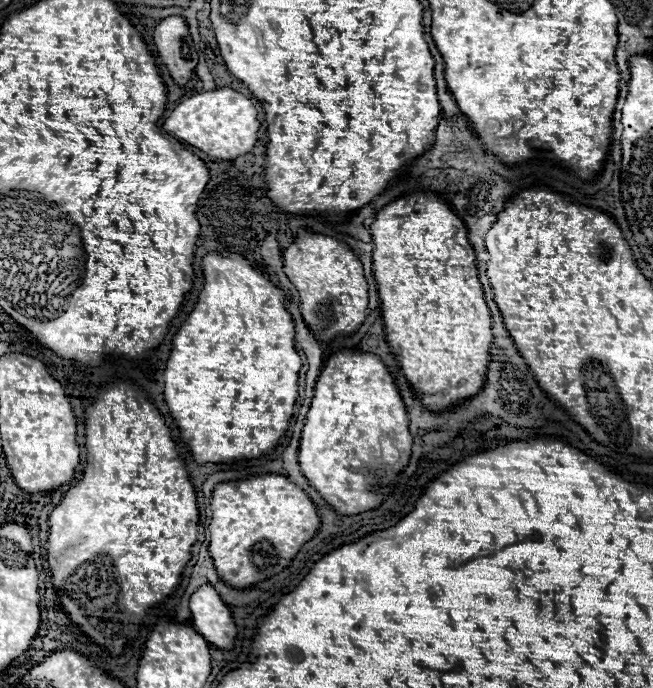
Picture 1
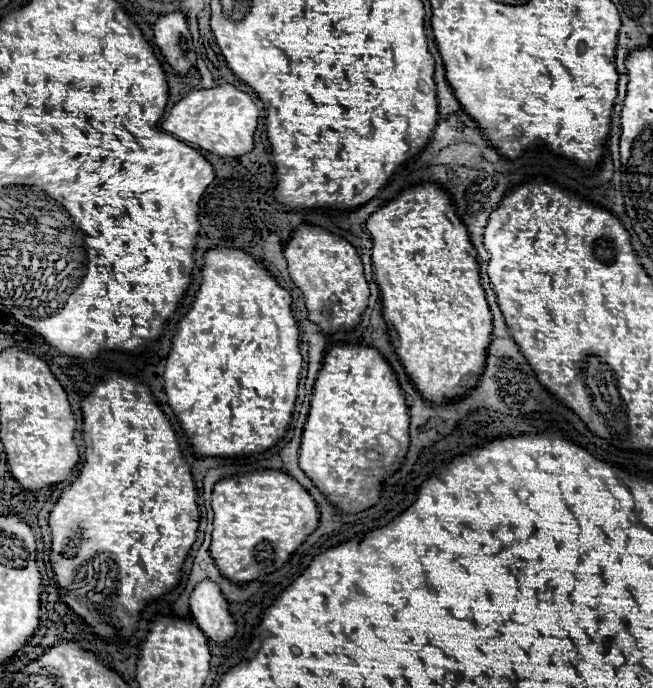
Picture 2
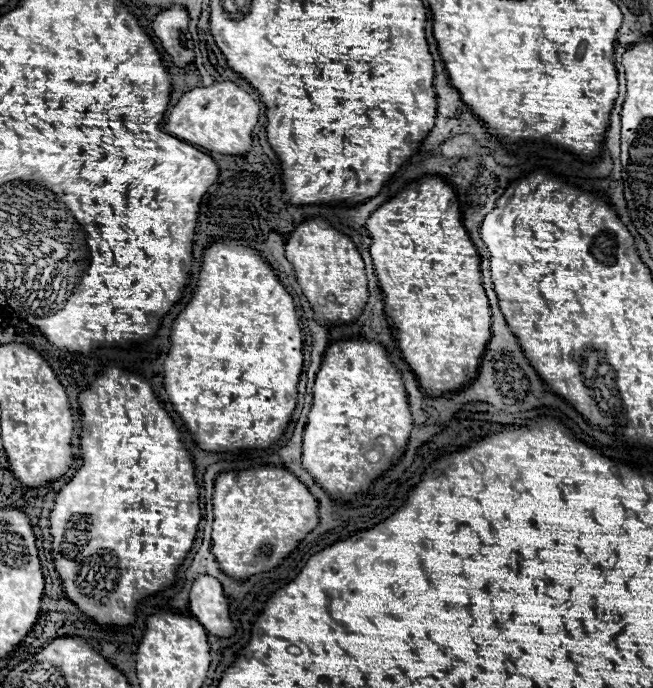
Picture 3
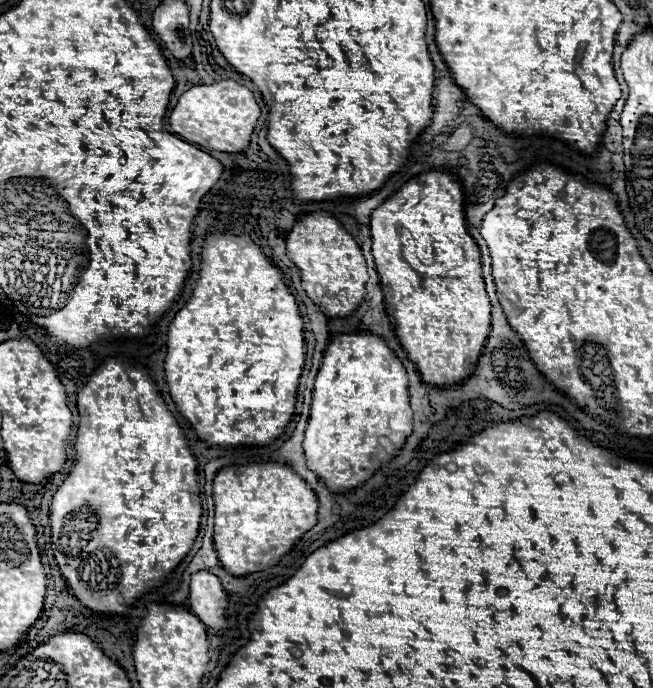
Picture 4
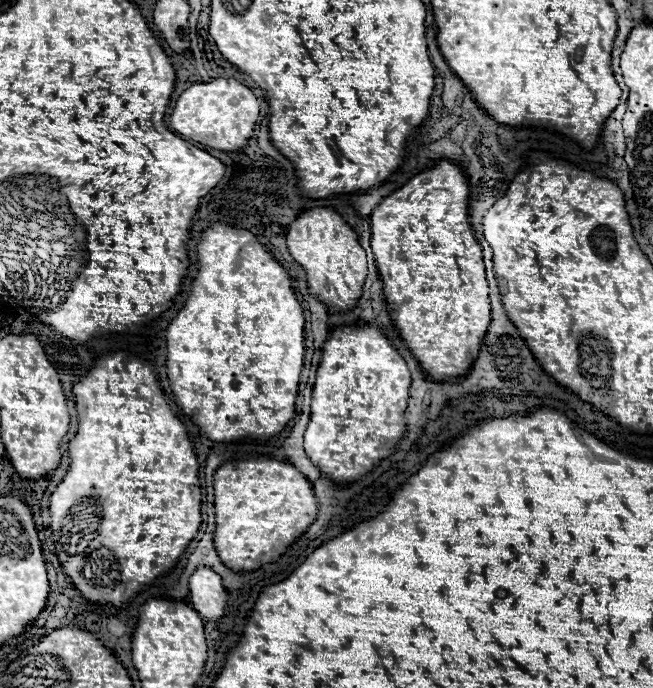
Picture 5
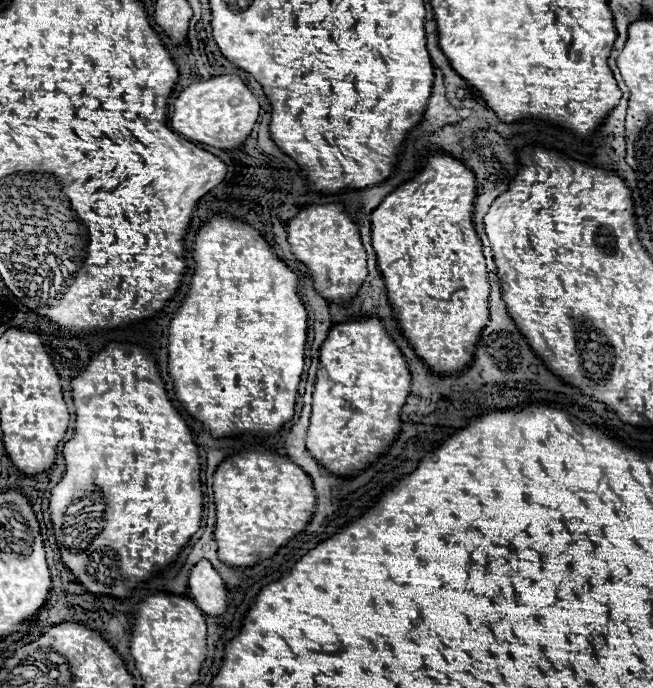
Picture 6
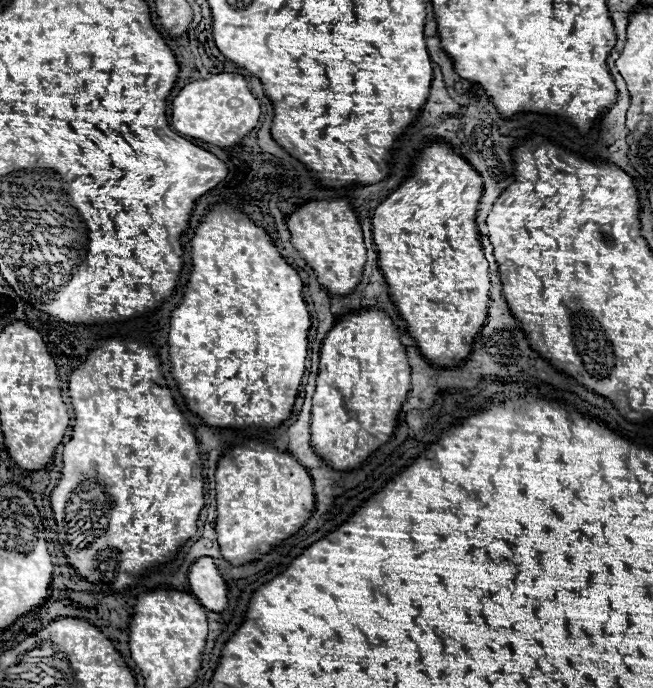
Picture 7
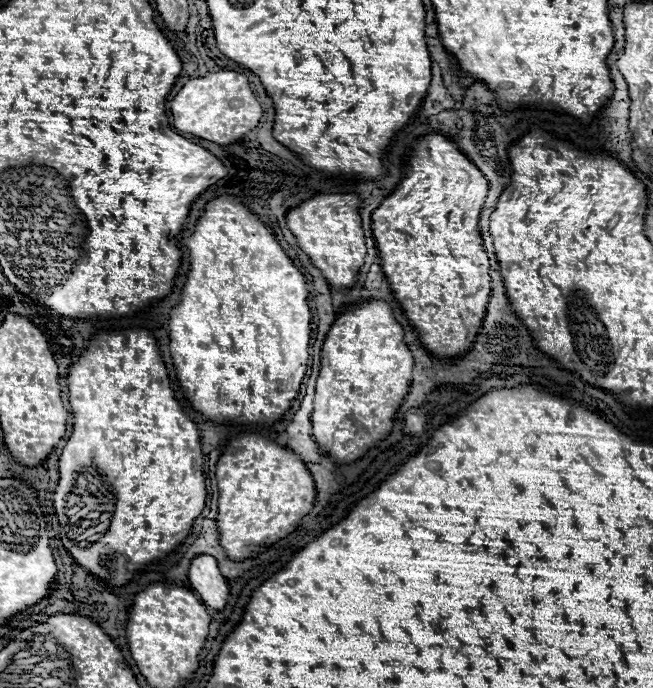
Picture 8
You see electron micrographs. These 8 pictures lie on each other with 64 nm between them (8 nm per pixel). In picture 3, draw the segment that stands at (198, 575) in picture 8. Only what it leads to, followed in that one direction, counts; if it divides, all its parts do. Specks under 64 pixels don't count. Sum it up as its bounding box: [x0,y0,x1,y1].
[190,574,234,636]

